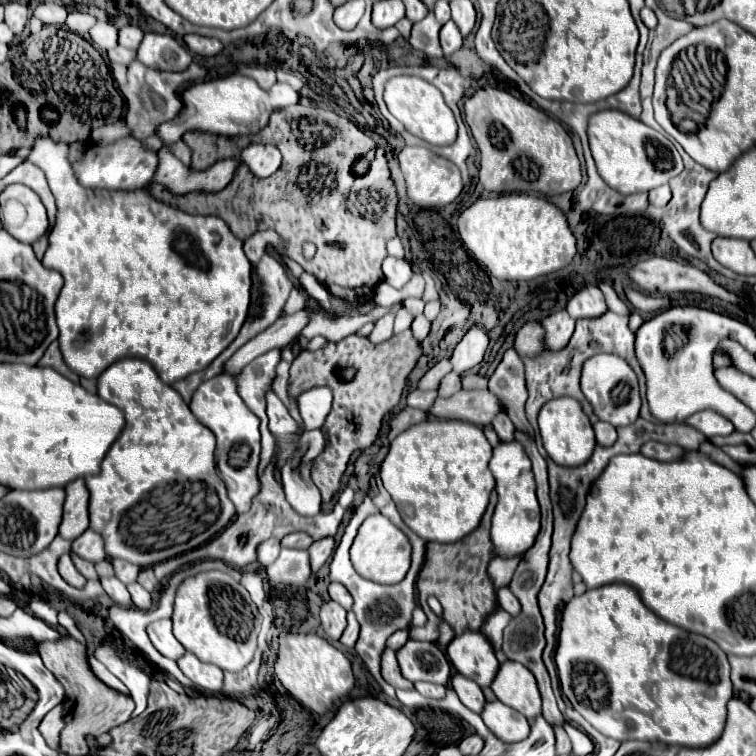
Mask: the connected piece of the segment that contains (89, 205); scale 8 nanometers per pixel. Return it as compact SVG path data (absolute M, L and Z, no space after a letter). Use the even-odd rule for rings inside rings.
M39 135L31 147L31 153L27 157L29 163L35 163L45 175L47 181L51 185L51 191L57 199L57 223L53 227L53 231L49 233L49 249L43 257L43 265L49 269L55 269L63 275L65 285L59 293L55 311L57 311L57 325L59 325L59 347L63 353L65 363L69 365L69 369L73 369L77 375L81 377L99 377L109 365L113 365L119 359L125 357L139 357L145 359L153 365L153 369L157 371L157 375L167 383L173 385L179 379L185 379L191 373L203 371L221 351L225 351L233 339L237 337L241 325L247 319L247 309L251 303L252 273L253 266L249 263L249 259L243 253L243 241L237 239L227 223L219 217L201 217L201 215L187 215L183 211L177 211L173 207L167 207L155 199L149 197L147 189L141 191L133 191L129 195L121 195L121 191L89 191L85 187L81 187L71 173L71 165L69 165L69 145L67 143L59 143L53 141L47 135Z

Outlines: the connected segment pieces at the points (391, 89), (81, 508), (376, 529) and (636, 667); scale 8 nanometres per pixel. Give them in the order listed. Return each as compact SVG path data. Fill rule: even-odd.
M401 75L401 77L393 77L387 81L385 85L385 103L387 103L387 109L391 111L391 115L403 123L403 127L417 135L419 139L431 143L431 145L451 145L457 137L457 123L455 123L455 117L451 113L451 109L445 105L443 101L443 95L437 91L437 87L433 87L431 83L425 83L421 77L407 77L407 75Z
M75 479L65 485L67 499L63 507L63 521L59 525L59 535L67 541L77 539L89 527L89 491L83 479Z
M375 513L375 515L369 515L359 527L359 533L351 547L351 561L353 561L355 571L361 577L381 583L381 585L395 585L407 575L411 567L411 545L401 529L397 529L381 513Z
M619 583L589 589L565 605L559 631L557 669L561 689L573 709L581 713L581 703L591 707L595 713L581 715L597 731L617 741L639 739L681 747L709 747L723 733L727 701L733 697L729 679L731 667L719 645L703 635L689 633L659 619L645 607L633 587Z

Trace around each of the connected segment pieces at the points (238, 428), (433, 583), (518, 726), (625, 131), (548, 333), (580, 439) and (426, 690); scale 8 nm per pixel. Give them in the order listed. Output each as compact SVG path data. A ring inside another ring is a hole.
M219 373L213 379L201 383L197 391L193 393L193 399L189 403L193 415L209 427L217 437L217 473L223 479L229 499L235 503L237 513L247 511L253 495L259 491L259 479L257 479L257 465L259 465L259 451L261 451L261 437L259 437L259 419L245 401L241 399L237 391L237 381L229 373Z
M493 503L485 511L481 525L469 533L465 539L441 545L441 551L437 551L437 563L433 567L423 567L417 577L417 591L419 591L419 603L427 615L427 623L423 627L409 629L409 639L415 641L429 641L435 643L439 639L439 623L449 623L455 631L455 637L463 635L465 631L479 631L485 619L497 611L497 597L495 597L495 585L487 573L489 561L495 559L495 549L491 543L491 515L493 515ZM435 595L443 607L443 615L437 617L431 607L427 605L427 597Z
M501 701L487 703L481 717L485 725L491 729L491 733L503 743L517 743L529 735L527 719L511 707L503 705Z
M615 109L593 113L589 119L587 135L601 179L619 193L631 195L651 191L659 185L669 183L683 171L683 161L675 145L663 133L647 127L627 113Z
M557 311L545 319L541 319L541 327L545 331L543 335L543 347L547 351L561 351L569 343L573 335L575 321L569 317L567 311Z
M553 399L553 403L545 403L539 415L539 429L547 455L561 467L585 465L595 451L593 427L575 399Z
M415 683L415 689L431 699L443 699L445 697L445 687L443 685L433 685L433 683Z

